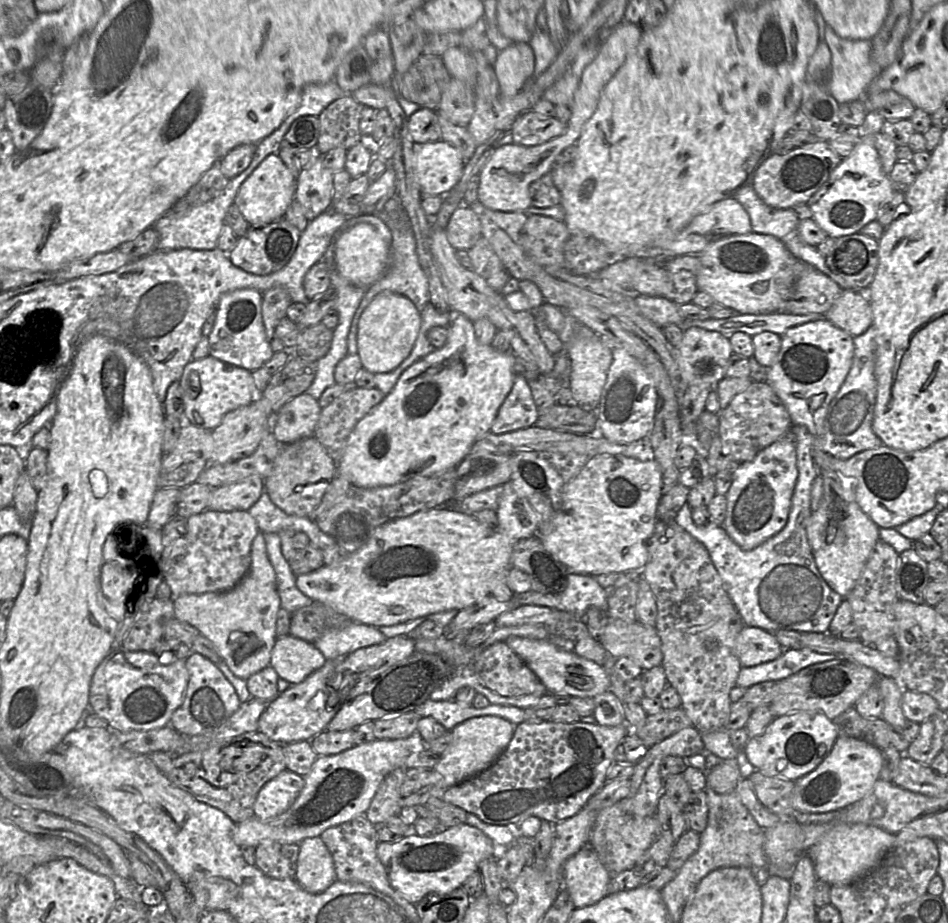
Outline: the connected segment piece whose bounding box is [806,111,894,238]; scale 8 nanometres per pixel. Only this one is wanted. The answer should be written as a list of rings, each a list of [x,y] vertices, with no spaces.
[[[870,111],[865,117],[861,130],[861,136],[851,154],[843,158],[830,173],[828,181],[806,203],[812,211],[812,219],[831,238],[838,238],[859,232],[869,222],[876,220],[882,208],[887,205],[894,193],[894,188],[889,175],[882,169],[879,154],[875,148],[875,135],[882,129],[885,119],[879,111]]]

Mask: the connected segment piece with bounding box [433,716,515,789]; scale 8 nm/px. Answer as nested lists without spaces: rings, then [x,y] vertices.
[[[495,716],[476,717],[456,725],[451,730],[452,741],[449,747],[440,755],[433,768],[443,788],[457,785],[489,768],[509,745],[514,728],[509,721]]]

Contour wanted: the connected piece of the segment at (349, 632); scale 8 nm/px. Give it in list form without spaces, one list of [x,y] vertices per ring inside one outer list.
[[[352,622],[342,628],[327,629],[313,644],[326,659],[335,660],[385,639],[378,628]]]

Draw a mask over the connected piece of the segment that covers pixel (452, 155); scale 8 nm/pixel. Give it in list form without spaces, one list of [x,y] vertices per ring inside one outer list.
[[[441,139],[416,145],[415,175],[422,194],[446,196],[460,180],[464,166],[459,150]]]

